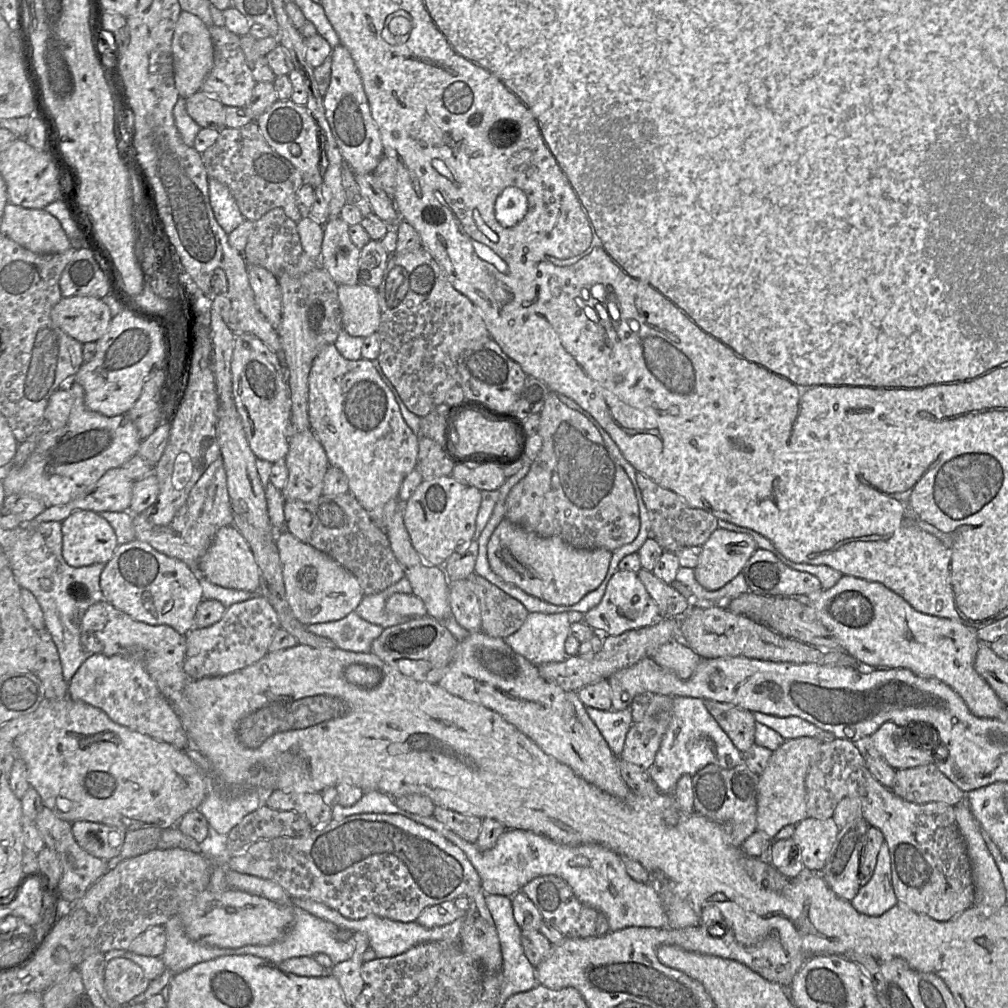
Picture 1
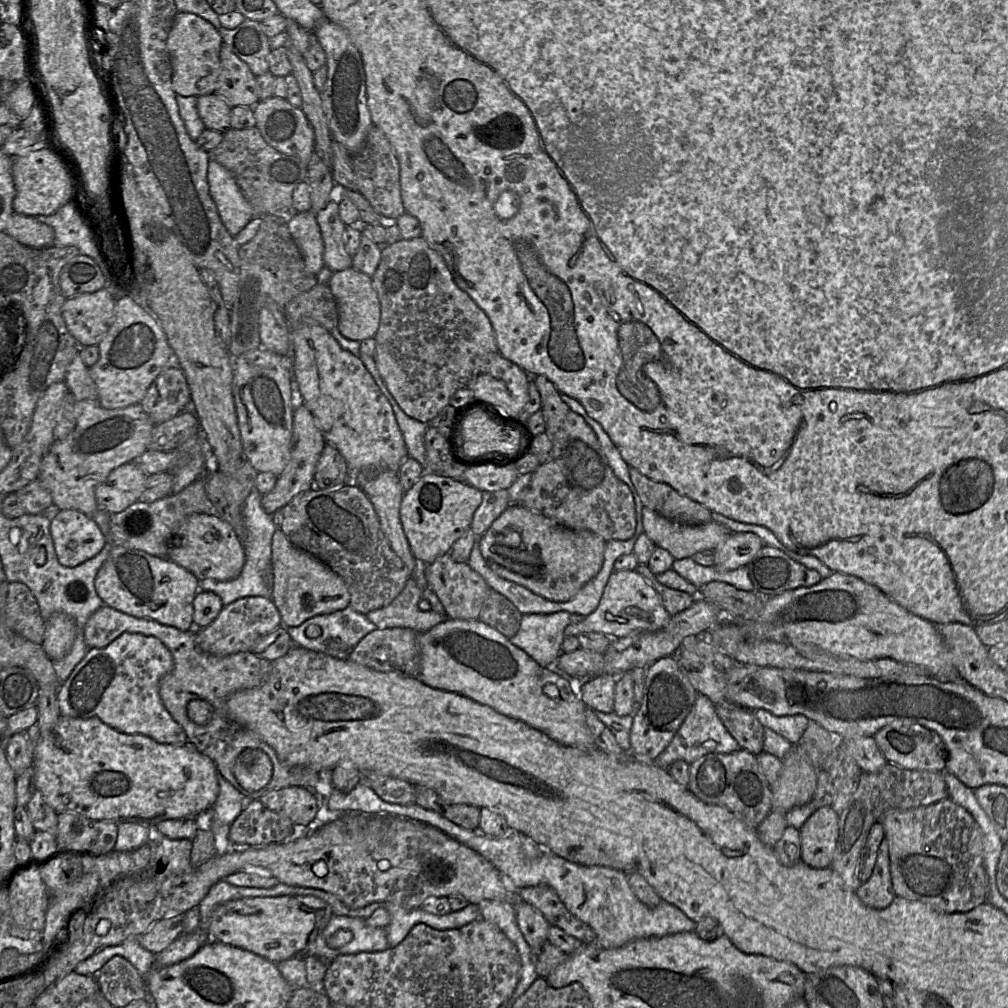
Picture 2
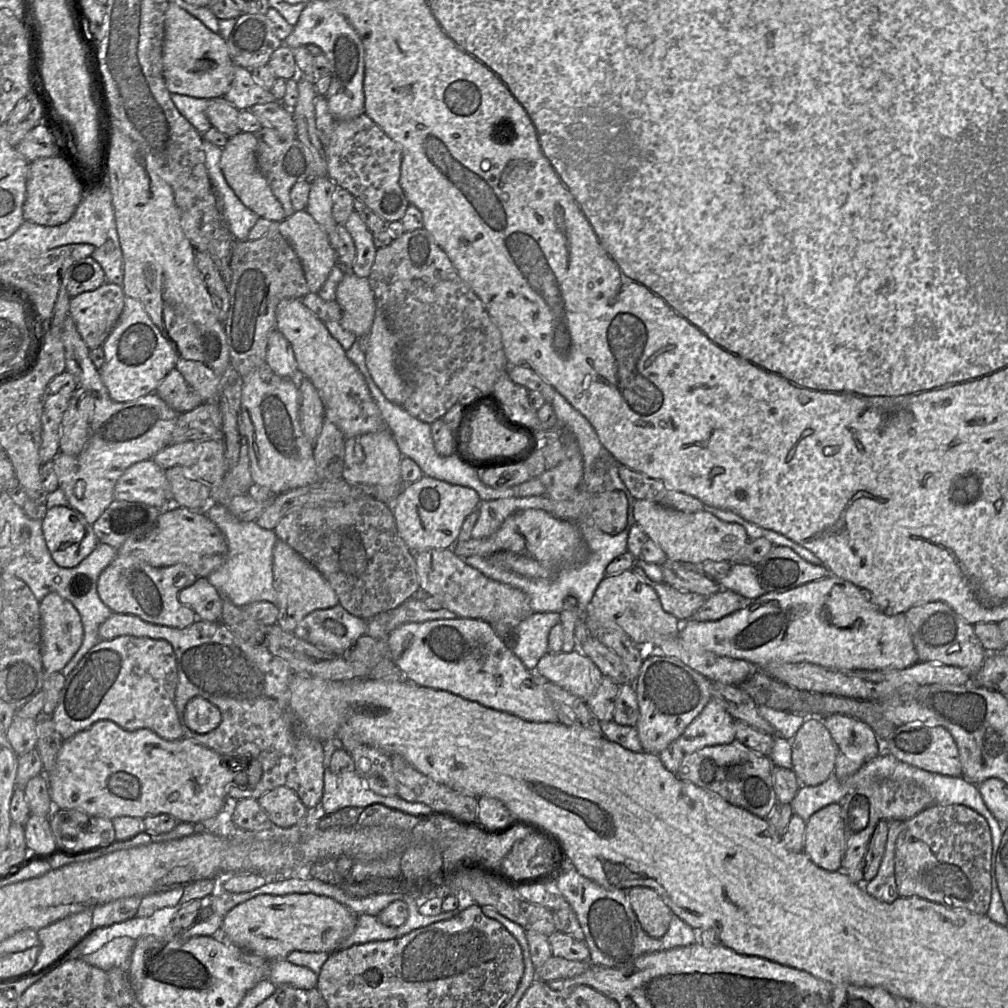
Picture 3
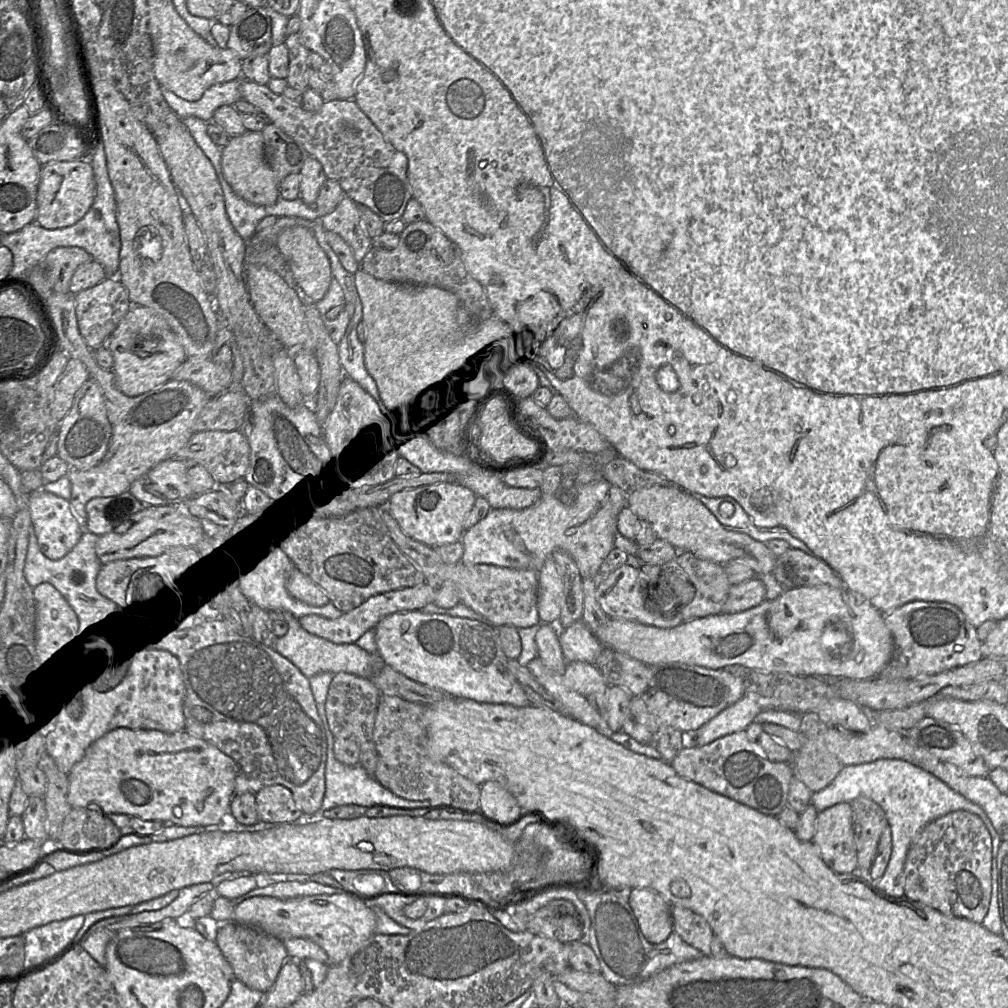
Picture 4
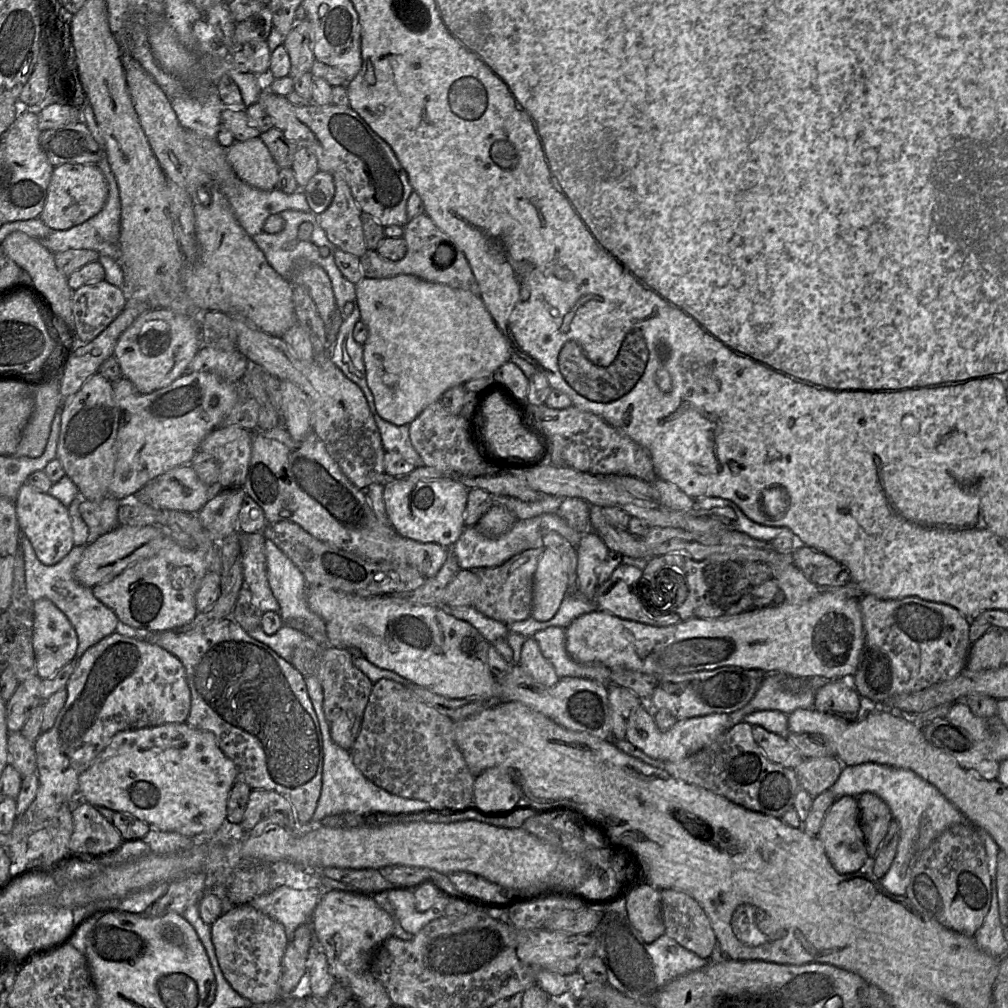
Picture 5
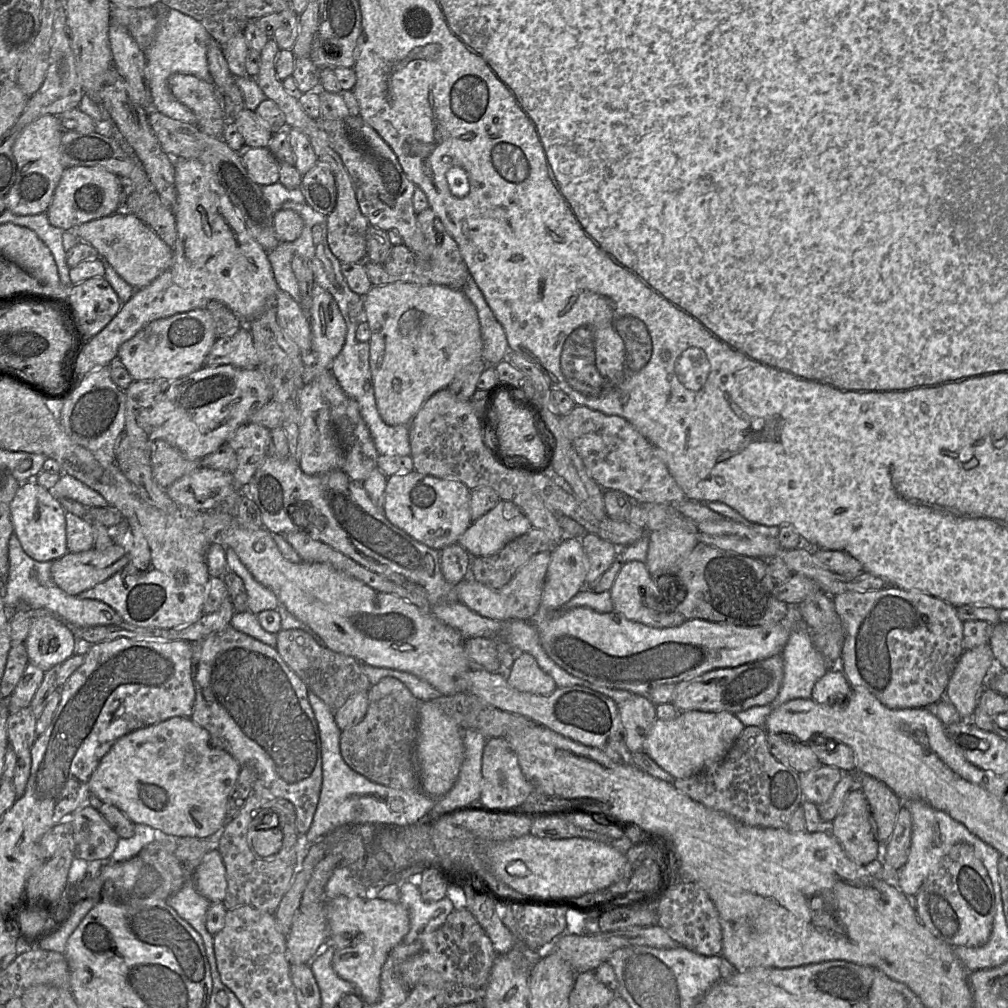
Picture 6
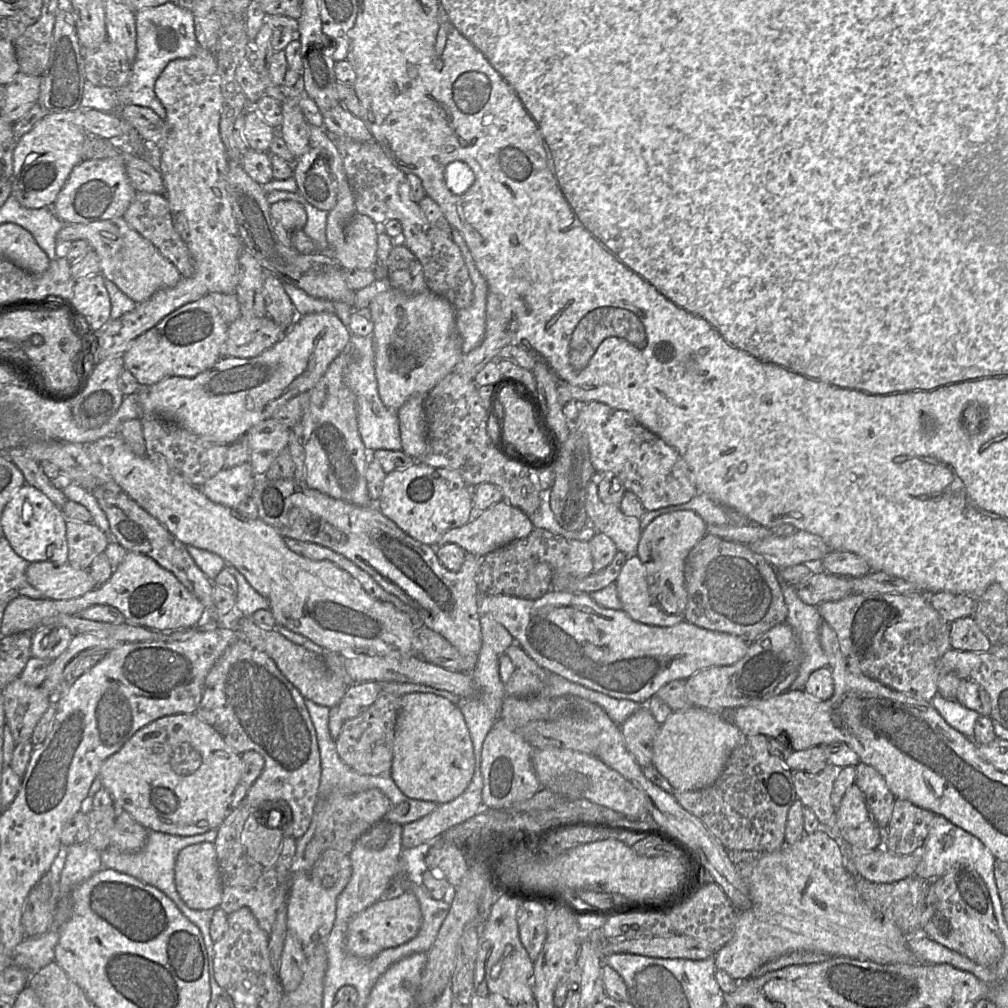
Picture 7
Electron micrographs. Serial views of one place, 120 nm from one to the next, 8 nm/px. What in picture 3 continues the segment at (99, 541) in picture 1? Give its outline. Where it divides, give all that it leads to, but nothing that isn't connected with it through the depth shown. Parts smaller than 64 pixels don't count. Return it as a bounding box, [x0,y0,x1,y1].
[42,506,99,568]

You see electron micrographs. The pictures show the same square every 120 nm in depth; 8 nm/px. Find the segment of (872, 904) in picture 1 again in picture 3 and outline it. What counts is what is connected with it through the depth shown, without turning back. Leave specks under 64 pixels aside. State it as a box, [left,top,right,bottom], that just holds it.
[862,821,902,903]

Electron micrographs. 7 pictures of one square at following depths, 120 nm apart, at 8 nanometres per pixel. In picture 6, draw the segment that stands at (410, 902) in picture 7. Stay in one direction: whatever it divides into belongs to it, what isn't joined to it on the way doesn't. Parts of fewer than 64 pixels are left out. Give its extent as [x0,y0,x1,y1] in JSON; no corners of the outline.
[325,895,410,1004]

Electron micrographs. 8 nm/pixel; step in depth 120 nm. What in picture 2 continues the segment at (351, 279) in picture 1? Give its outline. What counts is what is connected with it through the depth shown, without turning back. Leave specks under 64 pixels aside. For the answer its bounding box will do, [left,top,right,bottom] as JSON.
[316,198,352,272]

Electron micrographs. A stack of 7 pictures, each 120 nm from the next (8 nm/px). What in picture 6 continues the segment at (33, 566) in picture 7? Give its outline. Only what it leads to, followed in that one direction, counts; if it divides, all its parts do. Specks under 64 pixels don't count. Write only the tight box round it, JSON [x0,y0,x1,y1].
[51,544,128,596]

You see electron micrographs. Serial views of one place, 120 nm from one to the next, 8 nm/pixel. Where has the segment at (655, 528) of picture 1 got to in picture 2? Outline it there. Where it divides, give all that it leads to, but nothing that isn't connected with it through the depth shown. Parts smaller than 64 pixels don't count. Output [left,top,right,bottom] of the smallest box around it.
[629,467,712,525]

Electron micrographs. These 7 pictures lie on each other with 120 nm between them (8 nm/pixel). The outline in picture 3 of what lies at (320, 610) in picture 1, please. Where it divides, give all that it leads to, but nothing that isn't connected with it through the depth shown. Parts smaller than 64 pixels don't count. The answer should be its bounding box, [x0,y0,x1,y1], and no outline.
[273,539,339,632]

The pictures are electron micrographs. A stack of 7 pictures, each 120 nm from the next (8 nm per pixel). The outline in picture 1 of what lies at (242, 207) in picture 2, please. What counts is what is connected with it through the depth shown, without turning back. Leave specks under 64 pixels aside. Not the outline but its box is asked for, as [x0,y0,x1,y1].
[209,178,246,235]

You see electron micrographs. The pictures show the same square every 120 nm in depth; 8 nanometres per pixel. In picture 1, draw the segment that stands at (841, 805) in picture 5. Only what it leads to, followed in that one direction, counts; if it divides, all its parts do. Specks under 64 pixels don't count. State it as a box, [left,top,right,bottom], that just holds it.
[792,817,839,872]

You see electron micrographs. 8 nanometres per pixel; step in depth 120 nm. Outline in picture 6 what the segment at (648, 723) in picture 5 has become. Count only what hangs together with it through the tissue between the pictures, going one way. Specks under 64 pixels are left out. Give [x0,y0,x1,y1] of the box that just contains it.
[642,712,744,779]

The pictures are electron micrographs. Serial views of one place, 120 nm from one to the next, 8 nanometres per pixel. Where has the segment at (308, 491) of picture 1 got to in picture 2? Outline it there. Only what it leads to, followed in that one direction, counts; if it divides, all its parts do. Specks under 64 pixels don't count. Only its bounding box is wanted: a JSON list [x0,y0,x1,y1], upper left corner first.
[261,402,325,515]

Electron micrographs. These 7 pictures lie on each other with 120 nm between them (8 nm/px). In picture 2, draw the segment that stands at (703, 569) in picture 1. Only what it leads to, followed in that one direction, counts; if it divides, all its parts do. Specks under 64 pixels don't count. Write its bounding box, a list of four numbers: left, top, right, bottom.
[715,532,764,570]

